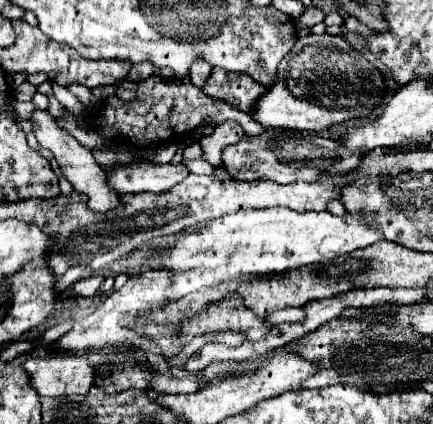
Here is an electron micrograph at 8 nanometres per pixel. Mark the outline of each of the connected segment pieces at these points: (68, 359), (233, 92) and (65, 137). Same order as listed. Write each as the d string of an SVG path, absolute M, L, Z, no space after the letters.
M48 355L48 359L28 359L24 369L30 375L30 387L40 397L88 395L94 369L76 355Z
M214 69L208 77L208 85L204 87L204 91L212 99L220 99L252 115L258 99L268 91L268 85L254 81L250 75L232 75L230 71Z
M36 109L34 115L32 115L32 123L34 123L34 135L36 135L38 143L54 153L54 159L58 161L62 175L72 183L74 191L84 193L88 197L88 209L92 209L96 213L106 213L106 211L112 211L112 209L116 209L120 205L120 195L116 193L116 189L108 187L108 175L94 161L92 151L88 147L84 147L72 135L68 135L66 131L62 131L58 127L58 123L46 111L38 111Z

